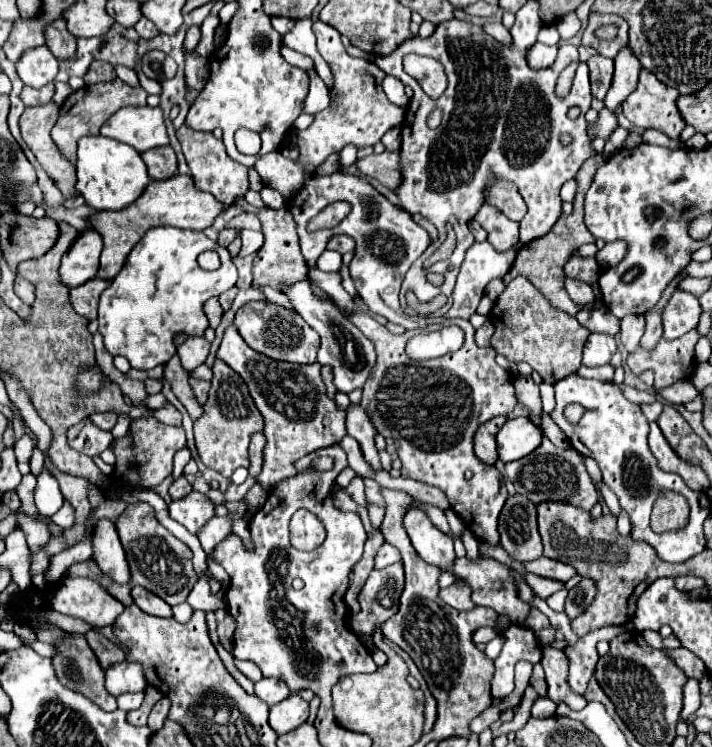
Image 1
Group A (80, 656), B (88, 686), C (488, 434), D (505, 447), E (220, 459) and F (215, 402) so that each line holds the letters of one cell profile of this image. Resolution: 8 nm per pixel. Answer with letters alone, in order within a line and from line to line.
A B
C
D
E F

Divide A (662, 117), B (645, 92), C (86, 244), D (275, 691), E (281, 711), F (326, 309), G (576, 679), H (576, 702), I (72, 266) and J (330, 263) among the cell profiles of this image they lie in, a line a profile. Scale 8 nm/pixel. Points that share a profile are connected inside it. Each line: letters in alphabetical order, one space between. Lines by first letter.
A B
C I
D
E
F
G
H
J

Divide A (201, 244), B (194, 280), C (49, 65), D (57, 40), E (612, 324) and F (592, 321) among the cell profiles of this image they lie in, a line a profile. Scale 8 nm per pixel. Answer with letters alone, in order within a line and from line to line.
A B
C
D
E F

